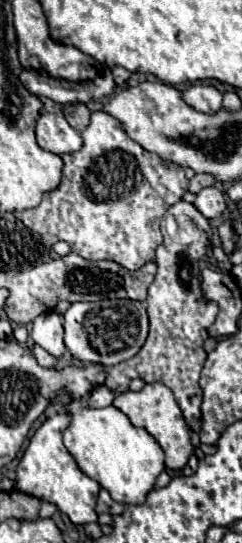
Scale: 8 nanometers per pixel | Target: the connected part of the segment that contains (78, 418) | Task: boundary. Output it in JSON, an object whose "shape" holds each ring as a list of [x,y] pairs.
{"shape":[[[69,400],[65,412],[71,418],[63,438],[65,448],[75,458],[79,468],[99,482],[113,500],[121,504],[141,504],[147,498],[147,492],[155,486],[157,476],[165,470],[163,450],[157,440],[143,428],[131,424],[131,420],[117,410],[115,406],[107,408],[89,408],[83,400]]]}

